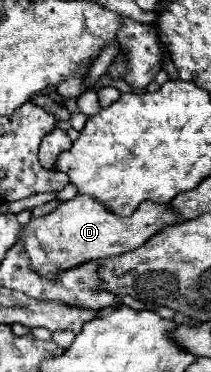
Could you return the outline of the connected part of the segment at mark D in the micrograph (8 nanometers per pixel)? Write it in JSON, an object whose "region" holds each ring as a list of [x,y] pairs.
{"region":[[[78,194],[76,198],[62,202],[54,212],[44,218],[30,220],[20,240],[30,256],[30,266],[38,274],[46,278],[54,278],[60,270],[68,270],[78,266],[80,262],[88,260],[102,260],[110,256],[118,256],[130,250],[140,248],[148,242],[156,232],[172,226],[180,220],[170,204],[156,204],[156,202],[142,202],[132,216],[118,216],[112,214],[108,208],[100,206],[100,202],[88,194]]]}

